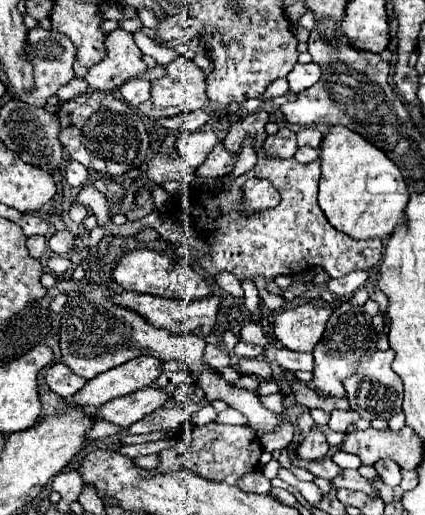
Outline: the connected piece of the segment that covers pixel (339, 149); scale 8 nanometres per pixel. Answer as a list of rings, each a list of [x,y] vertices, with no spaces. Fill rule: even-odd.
[[[341,126],[329,128],[323,136],[319,160],[319,206],[327,220],[355,240],[389,238],[395,226],[401,224],[405,204],[409,200],[399,168],[361,134]]]

